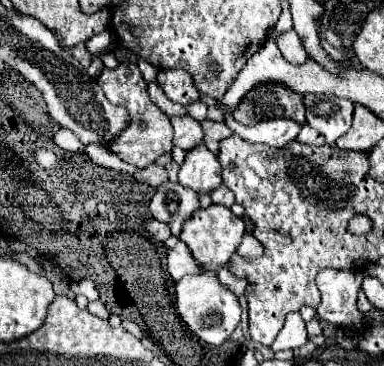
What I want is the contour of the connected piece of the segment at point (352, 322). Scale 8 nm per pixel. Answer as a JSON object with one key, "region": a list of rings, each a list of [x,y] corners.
{"region":[[[321,270],[315,284],[321,292],[317,316],[335,326],[361,330],[361,312],[357,310],[357,294],[361,290],[361,270]]]}

